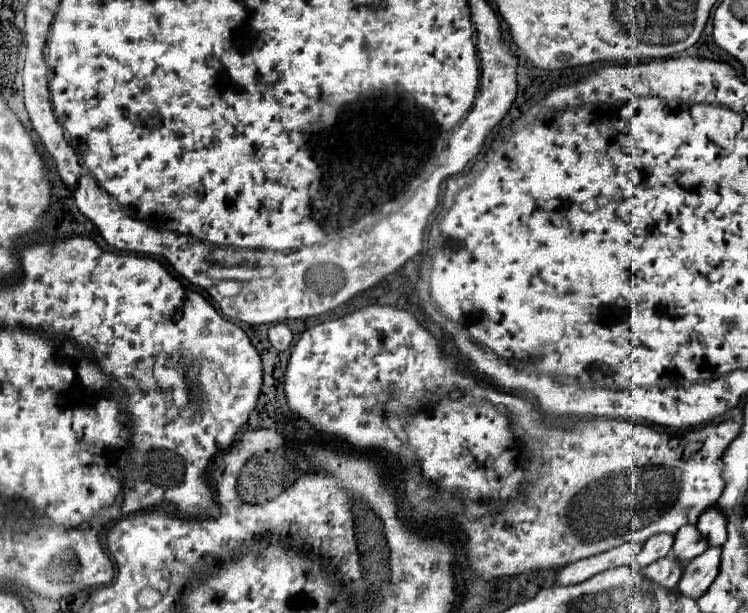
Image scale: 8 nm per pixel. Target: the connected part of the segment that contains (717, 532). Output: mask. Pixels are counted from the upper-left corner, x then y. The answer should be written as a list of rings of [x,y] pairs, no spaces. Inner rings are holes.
[[[706,509],[698,519],[698,531],[710,547],[722,545],[726,541],[726,517],[716,509]]]

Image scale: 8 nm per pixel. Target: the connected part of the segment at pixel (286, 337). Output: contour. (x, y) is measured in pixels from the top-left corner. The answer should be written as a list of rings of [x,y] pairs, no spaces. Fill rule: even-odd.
[[[278,323],[278,325],[270,327],[268,335],[270,335],[270,343],[276,351],[286,351],[292,343],[292,331],[284,323]]]

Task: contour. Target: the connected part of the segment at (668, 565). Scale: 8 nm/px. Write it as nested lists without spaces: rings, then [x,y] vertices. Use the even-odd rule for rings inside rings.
[[[664,557],[644,567],[642,575],[646,575],[646,579],[650,579],[652,583],[658,583],[660,587],[674,589],[682,577],[682,565],[678,565],[678,561],[672,557]]]

